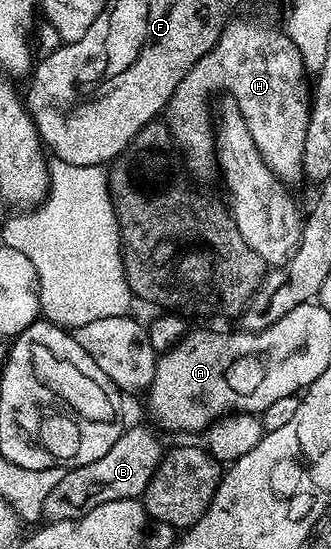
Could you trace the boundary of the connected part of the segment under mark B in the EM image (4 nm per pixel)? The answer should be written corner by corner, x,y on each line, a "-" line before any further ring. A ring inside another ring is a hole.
126,428
122,432
121,438
115,443
115,447
111,447
111,451
107,451
107,455
103,455
103,459
95,459
95,463
78,465
65,472
63,480
51,490
51,495
47,495
47,501
43,503
44,520
46,522
78,521
80,517
87,515
87,511
91,511
108,501
127,501
140,498
164,454
164,447
161,447
160,441
147,428

